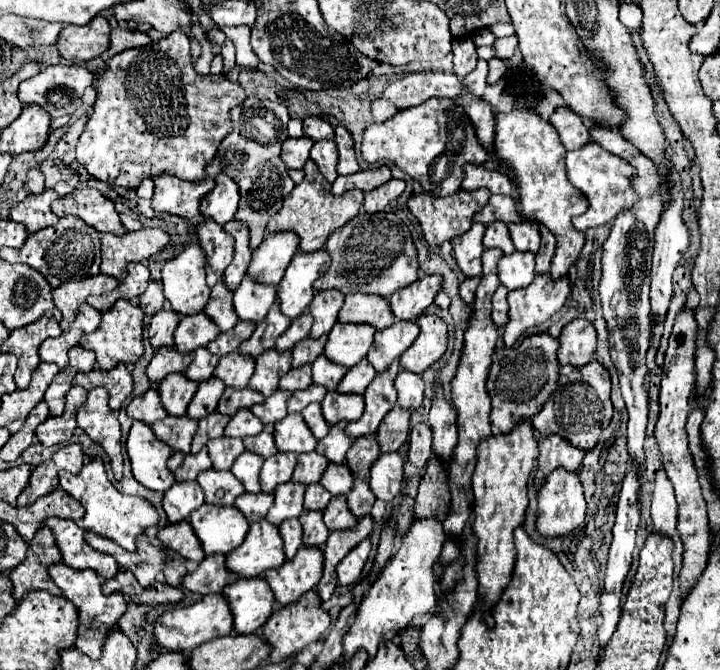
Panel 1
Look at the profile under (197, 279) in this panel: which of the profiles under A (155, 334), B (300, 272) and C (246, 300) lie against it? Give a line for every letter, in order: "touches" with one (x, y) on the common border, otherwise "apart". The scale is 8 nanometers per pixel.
A: touches (174, 311)
B: apart
C: apart

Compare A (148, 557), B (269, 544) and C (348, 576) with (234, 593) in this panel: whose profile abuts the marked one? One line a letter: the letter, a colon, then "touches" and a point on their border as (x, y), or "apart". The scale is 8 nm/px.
A: apart
B: touches (251, 577)
C: apart

